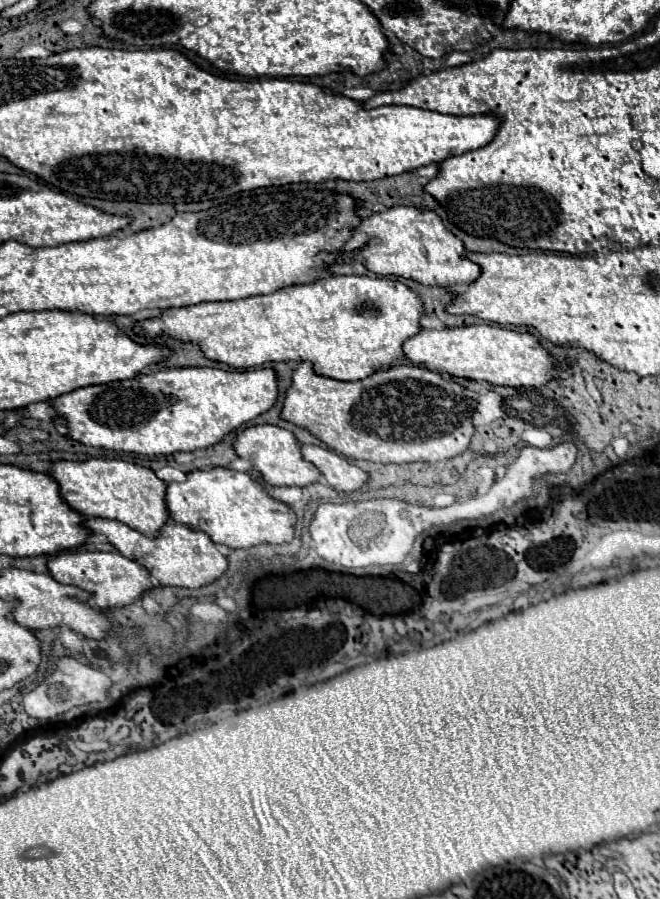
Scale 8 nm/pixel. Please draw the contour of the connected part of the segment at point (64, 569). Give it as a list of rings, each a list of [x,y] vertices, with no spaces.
[[[59,553],[57,557],[49,559],[49,573],[55,581],[65,585],[75,585],[85,591],[89,591],[93,597],[89,599],[89,605],[99,609],[115,609],[135,603],[143,593],[155,589],[155,583],[149,575],[149,571],[133,561],[123,557],[121,553]]]

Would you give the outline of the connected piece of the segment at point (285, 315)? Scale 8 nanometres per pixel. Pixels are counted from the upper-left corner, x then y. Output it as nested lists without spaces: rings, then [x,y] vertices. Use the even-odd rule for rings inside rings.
[[[329,275],[315,283],[283,287],[269,295],[255,295],[237,301],[209,301],[169,309],[157,317],[139,321],[135,333],[149,337],[167,333],[181,341],[195,341],[201,345],[209,359],[227,363],[235,369],[259,367],[273,361],[311,361],[319,375],[341,381],[361,381],[375,371],[389,369],[395,361],[405,359],[403,343],[421,331],[423,315],[423,299],[397,279],[367,275]]]

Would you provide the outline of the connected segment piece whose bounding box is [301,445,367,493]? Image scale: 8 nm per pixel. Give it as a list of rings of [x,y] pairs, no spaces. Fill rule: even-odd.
[[[301,445],[301,453],[323,473],[327,483],[337,491],[357,491],[367,483],[367,473],[335,451],[317,445]]]

